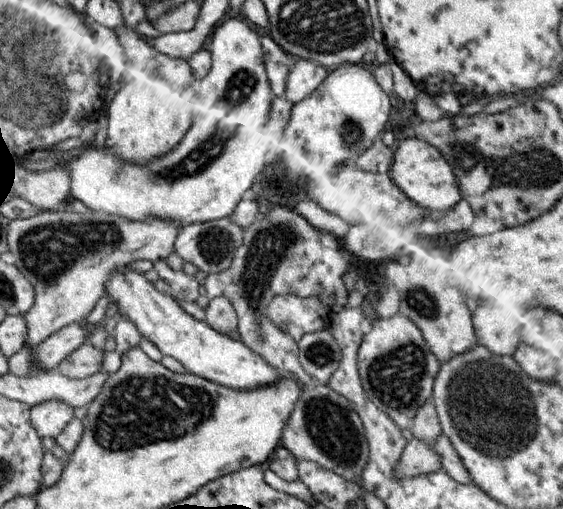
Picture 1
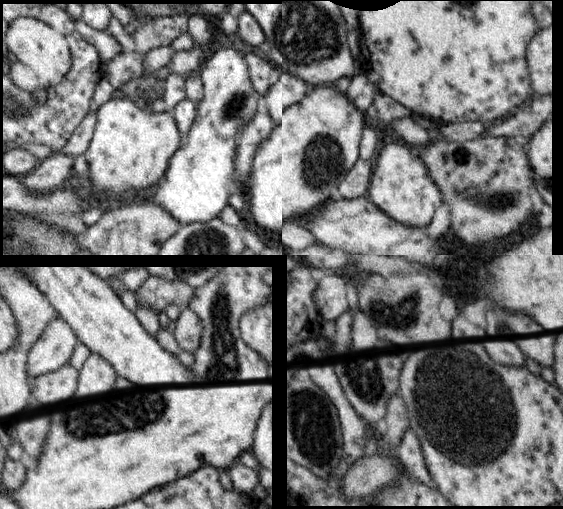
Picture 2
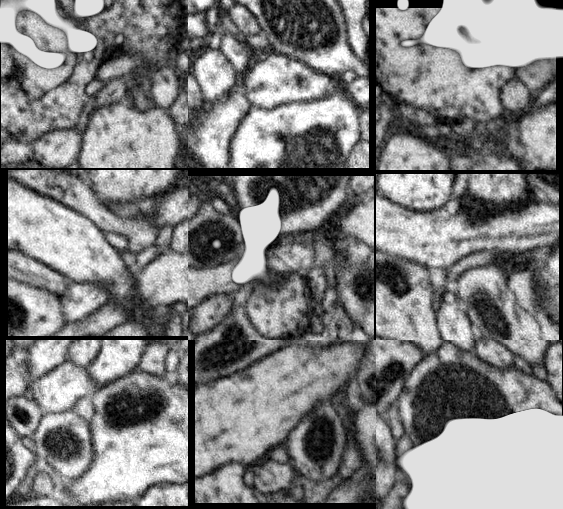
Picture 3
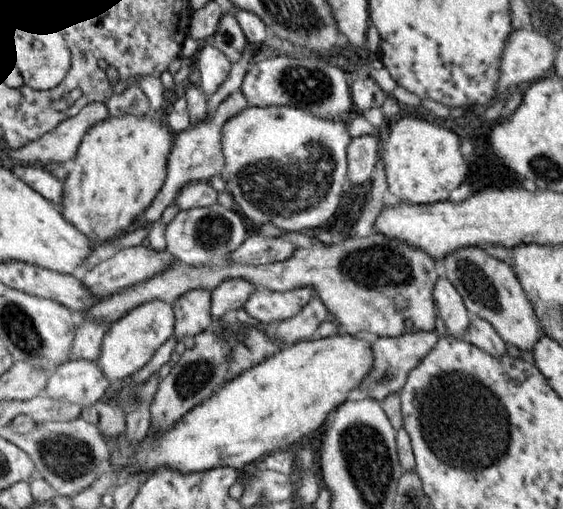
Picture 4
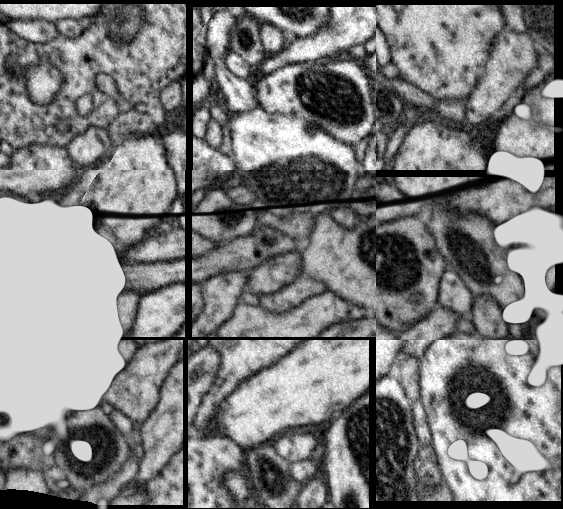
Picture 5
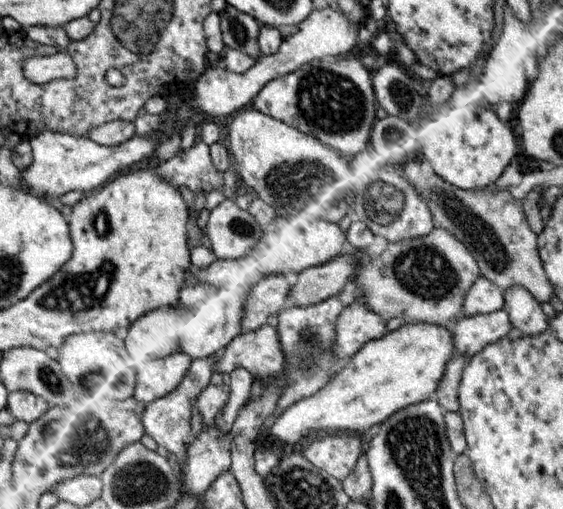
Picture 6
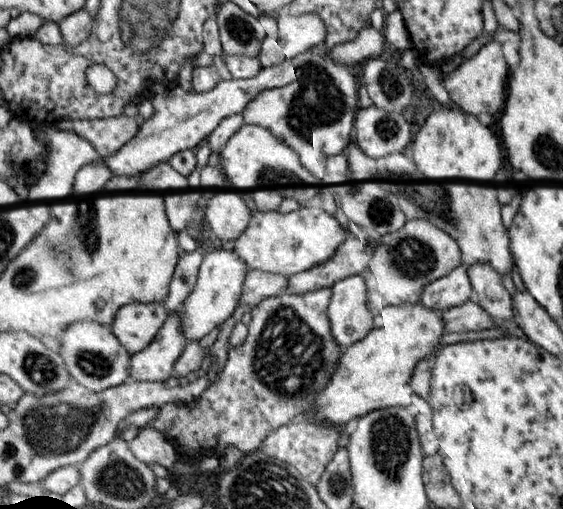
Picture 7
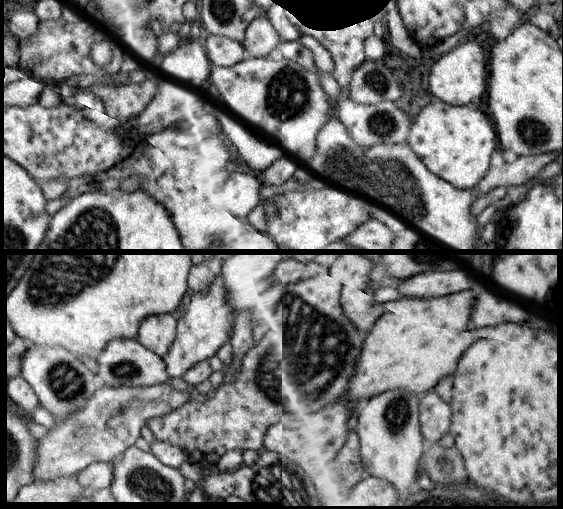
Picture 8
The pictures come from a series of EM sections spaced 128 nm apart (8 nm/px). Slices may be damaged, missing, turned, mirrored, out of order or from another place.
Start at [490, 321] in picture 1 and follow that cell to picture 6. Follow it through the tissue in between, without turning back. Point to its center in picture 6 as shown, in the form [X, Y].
[486, 298]

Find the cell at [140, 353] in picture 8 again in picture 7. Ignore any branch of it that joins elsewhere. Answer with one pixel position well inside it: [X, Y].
[94, 357]

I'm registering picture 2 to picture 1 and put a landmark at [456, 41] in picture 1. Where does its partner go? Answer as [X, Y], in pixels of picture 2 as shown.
[436, 65]

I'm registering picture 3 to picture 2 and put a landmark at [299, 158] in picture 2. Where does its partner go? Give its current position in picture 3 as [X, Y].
[302, 147]

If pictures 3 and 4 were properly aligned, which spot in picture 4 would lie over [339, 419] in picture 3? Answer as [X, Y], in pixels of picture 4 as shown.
[325, 424]

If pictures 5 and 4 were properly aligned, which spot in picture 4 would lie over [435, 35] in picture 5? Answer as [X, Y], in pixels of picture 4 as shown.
[432, 31]

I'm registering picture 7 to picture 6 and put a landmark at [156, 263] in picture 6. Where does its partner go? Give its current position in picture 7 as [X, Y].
[141, 242]

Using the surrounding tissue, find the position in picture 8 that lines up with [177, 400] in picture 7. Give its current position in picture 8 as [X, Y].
[194, 399]

